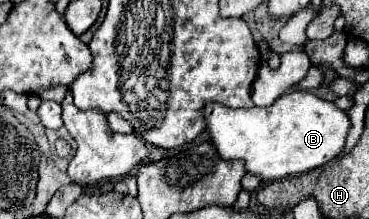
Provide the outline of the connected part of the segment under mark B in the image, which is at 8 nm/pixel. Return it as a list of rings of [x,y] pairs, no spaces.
[[[291,90],[267,108],[253,106],[235,110],[211,102],[203,108],[203,120],[219,158],[227,162],[243,160],[245,170],[263,182],[307,174],[327,164],[341,152],[349,130],[347,112],[305,90]]]

